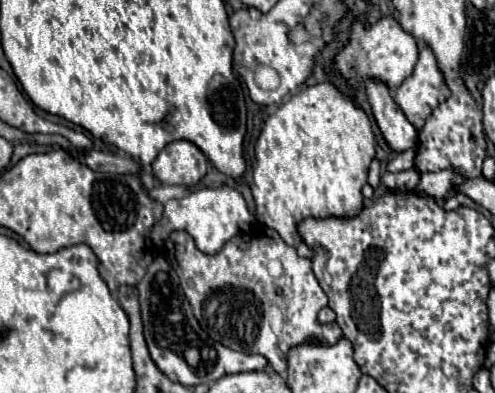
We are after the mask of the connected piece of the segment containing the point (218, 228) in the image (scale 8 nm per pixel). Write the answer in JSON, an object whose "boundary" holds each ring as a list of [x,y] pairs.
{"boundary":[[[221,186],[221,188],[201,188],[201,190],[193,190],[183,198],[175,198],[169,200],[165,204],[165,212],[161,216],[161,220],[151,228],[151,240],[155,244],[161,244],[163,240],[167,240],[167,236],[173,230],[187,230],[197,248],[205,254],[215,254],[217,250],[223,248],[223,244],[227,240],[231,240],[233,236],[251,230],[251,226],[255,224],[253,214],[247,208],[247,202],[243,198],[243,194],[235,188],[235,186]]]}

